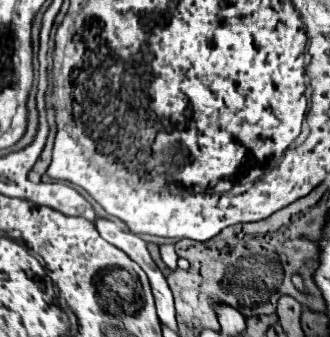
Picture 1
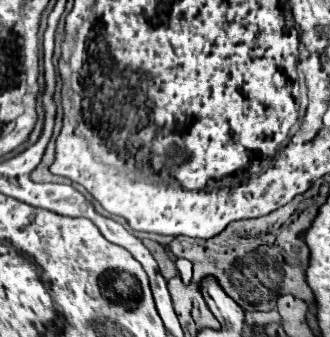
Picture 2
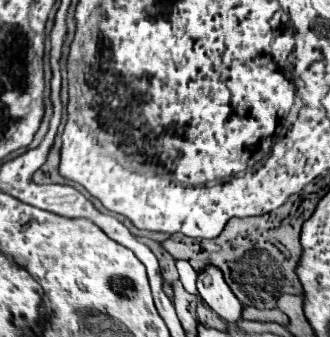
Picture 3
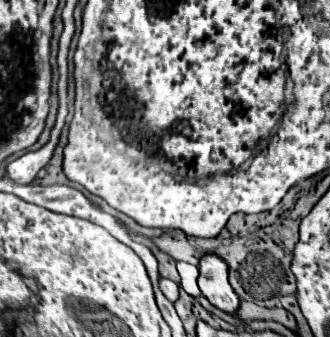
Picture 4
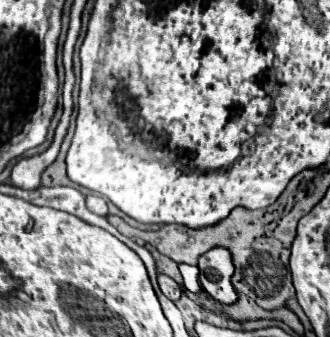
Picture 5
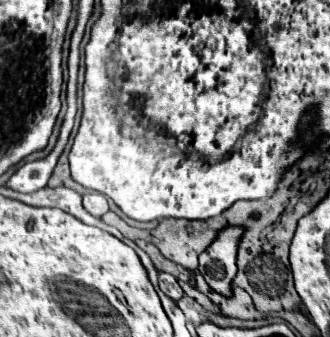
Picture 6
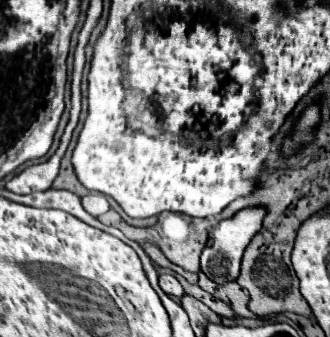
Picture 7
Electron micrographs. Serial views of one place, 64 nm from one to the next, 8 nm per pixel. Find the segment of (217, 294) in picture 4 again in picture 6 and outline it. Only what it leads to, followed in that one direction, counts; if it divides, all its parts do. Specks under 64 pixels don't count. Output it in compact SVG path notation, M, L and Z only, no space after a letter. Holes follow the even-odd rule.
M240 226L224 228L218 238L200 254L198 272L212 286L214 292L230 298L232 296L232 278L236 276L236 250L242 236Z

